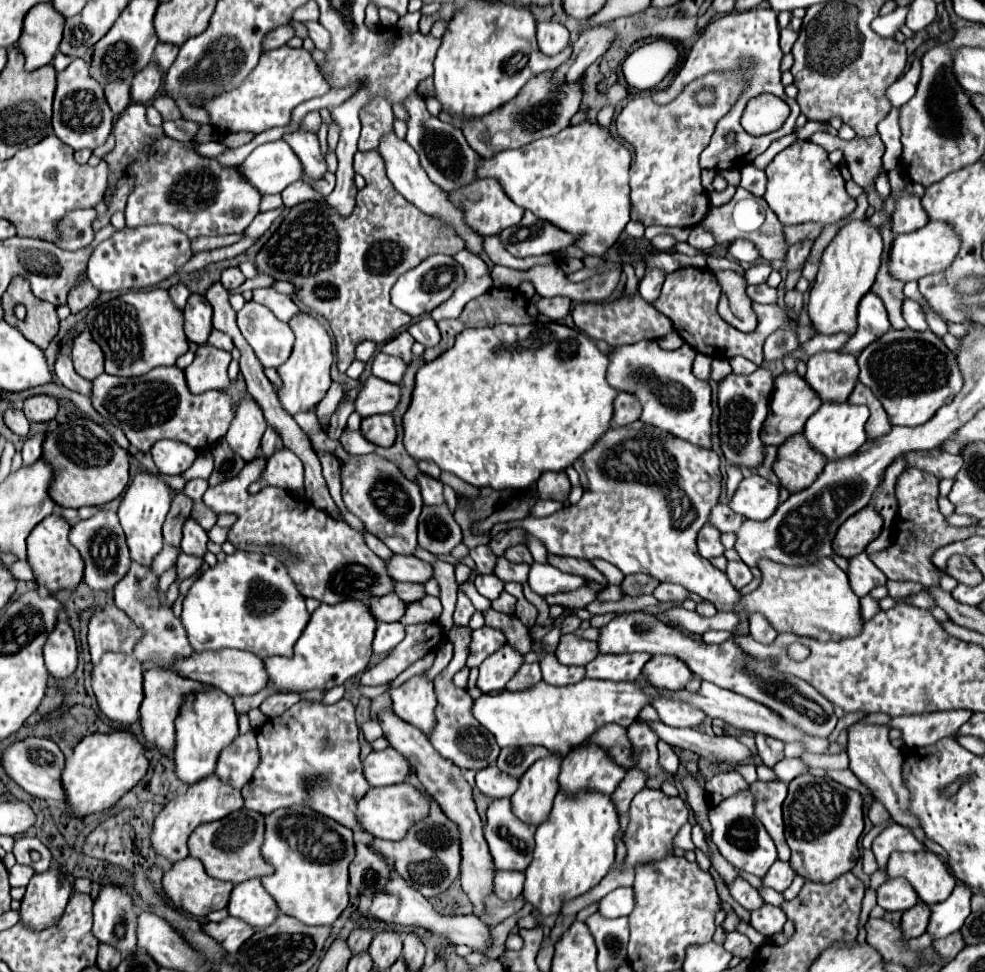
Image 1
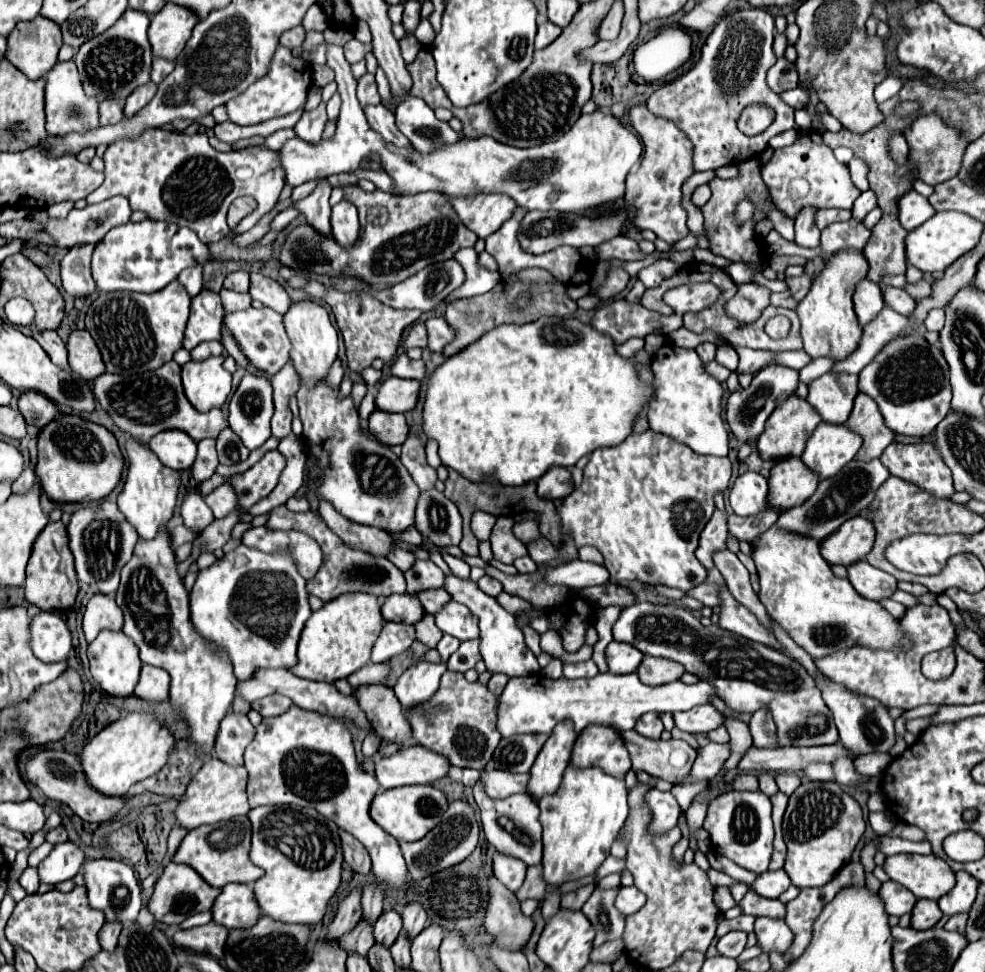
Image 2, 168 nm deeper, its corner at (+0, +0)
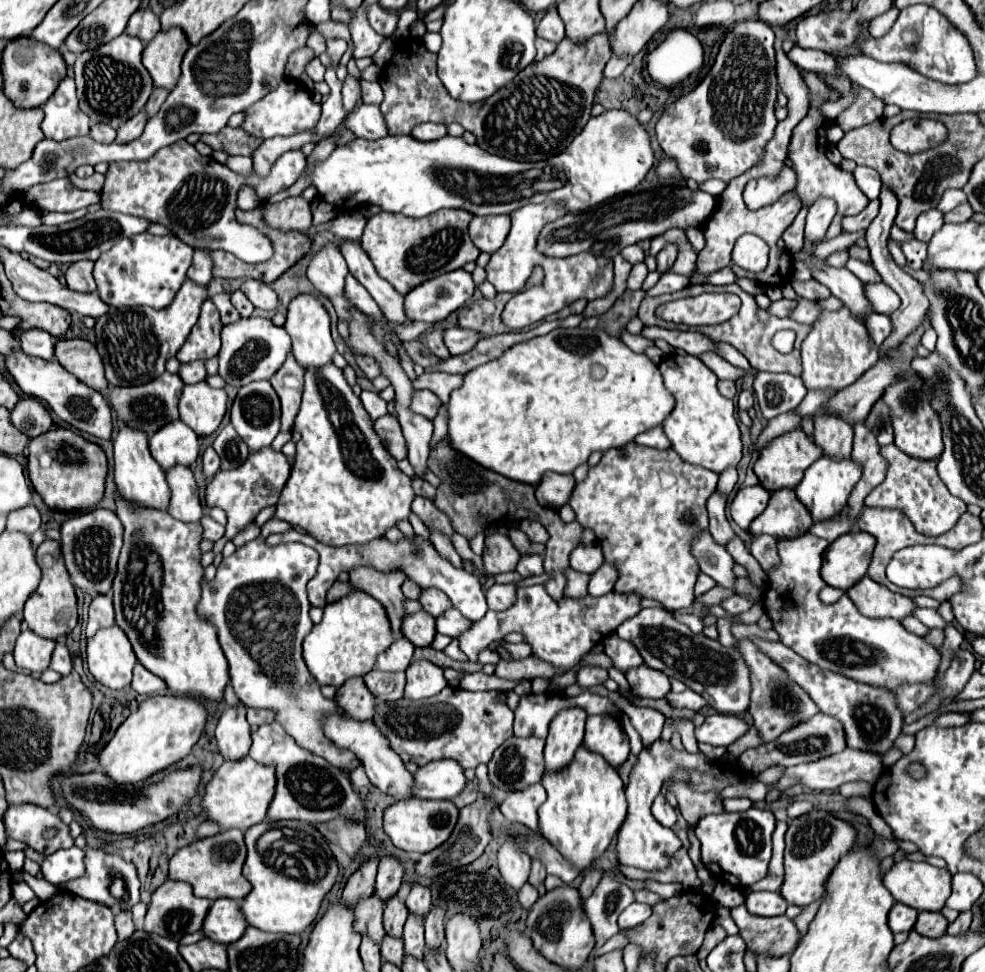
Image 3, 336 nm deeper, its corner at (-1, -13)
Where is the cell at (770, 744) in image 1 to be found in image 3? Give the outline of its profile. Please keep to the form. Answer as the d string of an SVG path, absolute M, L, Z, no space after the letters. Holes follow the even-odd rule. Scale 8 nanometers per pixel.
M747 638L739 640L737 650L741 652L741 656L745 656L745 664L749 664L749 670L751 670L753 692L749 702L749 714L753 718L755 728L761 732L763 742L773 742L793 724L801 720L809 720L815 714L819 714L819 708L817 704L813 704L809 694L799 684L793 684L793 680L789 680L789 674L781 666L773 664L769 656L763 656L763 652L751 640Z

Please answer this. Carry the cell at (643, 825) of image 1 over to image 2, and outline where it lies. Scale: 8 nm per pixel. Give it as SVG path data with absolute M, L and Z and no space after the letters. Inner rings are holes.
M654 787L646 793L644 801L650 809L650 823L648 823L650 835L660 837L666 831L670 831L672 827L676 827L682 809L680 809L678 801L672 797L672 793L664 793Z

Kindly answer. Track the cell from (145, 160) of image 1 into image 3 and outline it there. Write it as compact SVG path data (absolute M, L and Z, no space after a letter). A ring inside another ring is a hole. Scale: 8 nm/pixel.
M179 140L161 148L145 162L113 162L105 174L101 206L111 212L141 216L151 222L165 224L193 248L207 246L211 250L225 250L243 262L257 264L273 256L273 246L271 240L257 228L235 220L237 190L241 184L251 184L257 190L259 202L267 202L273 194L295 184L305 166L305 154L301 150L289 150L279 156L269 176L259 178L253 172L245 178L215 162L211 156L201 156L189 142Z

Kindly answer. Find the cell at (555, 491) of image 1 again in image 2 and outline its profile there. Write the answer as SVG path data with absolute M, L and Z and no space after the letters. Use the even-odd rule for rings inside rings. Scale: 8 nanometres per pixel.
M552 467L538 479L538 497L564 499L574 489L570 471L564 467Z

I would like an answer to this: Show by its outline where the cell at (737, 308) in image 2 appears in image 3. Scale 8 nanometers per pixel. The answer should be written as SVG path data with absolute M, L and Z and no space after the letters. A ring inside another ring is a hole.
M783 298L783 300L773 302L773 304L769 306L769 314L775 314L775 316L779 316L779 318L785 318L785 316L789 316L789 312L793 312L795 306L797 306L797 300L787 300L787 298Z

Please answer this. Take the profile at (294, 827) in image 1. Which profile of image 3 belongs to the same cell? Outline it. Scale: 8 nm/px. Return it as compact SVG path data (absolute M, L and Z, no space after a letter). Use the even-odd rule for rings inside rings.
M299 820L259 822L245 832L247 860L243 876L251 882L251 892L241 902L241 912L249 926L263 932L301 934L315 922L325 894L337 878L337 862L325 836L311 824Z

